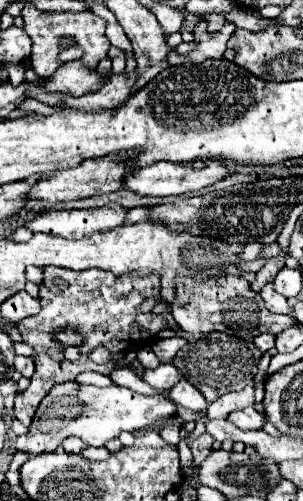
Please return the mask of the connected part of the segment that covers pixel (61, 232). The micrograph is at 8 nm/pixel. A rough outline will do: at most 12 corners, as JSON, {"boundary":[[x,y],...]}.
{"boundary":[[129,208],[47,210],[31,232],[85,238],[127,220]]}

